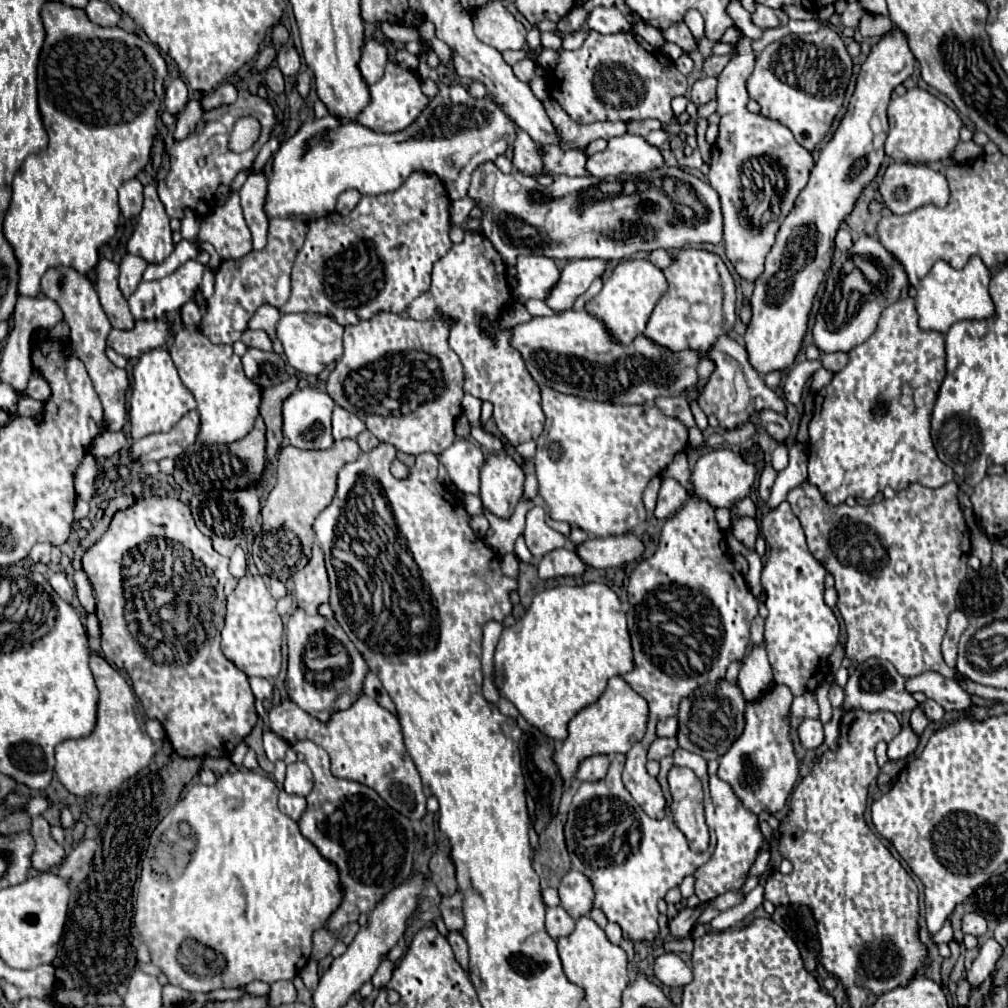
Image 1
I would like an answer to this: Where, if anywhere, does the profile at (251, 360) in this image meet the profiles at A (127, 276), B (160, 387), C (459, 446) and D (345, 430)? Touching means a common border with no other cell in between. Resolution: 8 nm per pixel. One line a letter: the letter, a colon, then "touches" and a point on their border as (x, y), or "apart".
A: apart
B: apart
C: apart
D: apart

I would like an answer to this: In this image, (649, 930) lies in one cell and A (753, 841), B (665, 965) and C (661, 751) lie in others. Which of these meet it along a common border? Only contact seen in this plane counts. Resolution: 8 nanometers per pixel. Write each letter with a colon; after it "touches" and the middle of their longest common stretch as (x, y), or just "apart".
A: touches (713, 826)
B: apart
C: touches (670, 754)

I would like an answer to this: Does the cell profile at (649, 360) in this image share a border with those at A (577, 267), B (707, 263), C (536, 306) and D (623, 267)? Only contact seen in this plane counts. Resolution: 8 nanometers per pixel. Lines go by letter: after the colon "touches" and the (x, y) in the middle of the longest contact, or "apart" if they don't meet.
A: touches (563, 310)
B: touches (670, 349)
C: touches (544, 315)
D: touches (609, 330)

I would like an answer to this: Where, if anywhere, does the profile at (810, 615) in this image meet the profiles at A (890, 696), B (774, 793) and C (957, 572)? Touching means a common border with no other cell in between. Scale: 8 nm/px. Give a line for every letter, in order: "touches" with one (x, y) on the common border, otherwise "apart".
A: apart
B: touches (787, 688)
C: touches (810, 550)

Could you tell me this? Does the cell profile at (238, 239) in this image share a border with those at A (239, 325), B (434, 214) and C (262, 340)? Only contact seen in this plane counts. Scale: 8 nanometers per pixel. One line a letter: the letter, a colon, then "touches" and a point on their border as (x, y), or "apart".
A: touches (236, 258)
B: apart
C: apart

